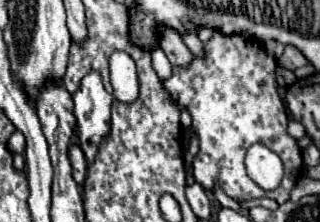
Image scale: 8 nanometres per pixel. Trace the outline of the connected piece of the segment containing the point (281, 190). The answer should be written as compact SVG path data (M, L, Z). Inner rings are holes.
M214 31L204 43L204 55L194 57L188 67L172 67L172 77L162 83L172 101L192 115L192 129L200 137L200 151L192 163L194 179L204 189L214 191L218 185L228 197L238 201L268 197L282 205L290 199L290 191L304 173L304 161L298 141L286 131L288 113L278 95L276 69L276 59L256 41ZM254 143L266 145L284 163L282 183L274 191L260 189L246 173L244 157Z

